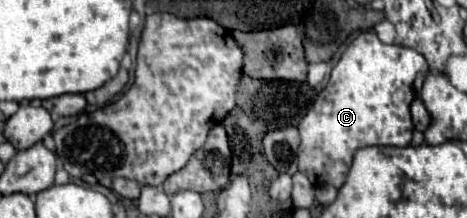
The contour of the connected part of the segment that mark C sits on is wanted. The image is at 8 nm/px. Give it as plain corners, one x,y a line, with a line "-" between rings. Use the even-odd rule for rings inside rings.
359,33
299,123
299,171
305,173
313,185
333,185
339,189
357,149
367,145
411,145
411,103
417,97
413,81
419,73
429,73
427,59
421,53
401,45
381,43
373,33

